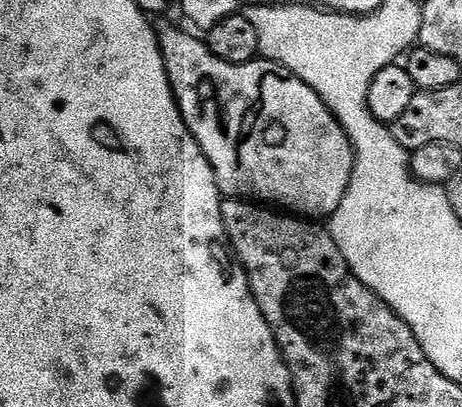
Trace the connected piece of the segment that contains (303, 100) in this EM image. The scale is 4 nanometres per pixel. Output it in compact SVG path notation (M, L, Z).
M160 23L157 31L167 77L171 83L175 100L179 104L181 114L185 118L185 126L189 126L193 138L197 138L205 158L213 166L220 193L227 198L242 198L248 202L262 202L264 205L286 210L300 218L319 218L315 216L330 218L347 193L347 187L355 169L355 150L351 147L351 139L348 138L346 130L339 123L339 119L327 109L323 99L308 84L301 82L301 78L293 75L288 68L283 68L269 59L256 58L247 64L230 64L221 58L217 58L217 54L213 54L209 50L206 39L199 37L198 40L197 37L190 36L189 33L182 32L181 29L174 28L171 24L162 25Z

